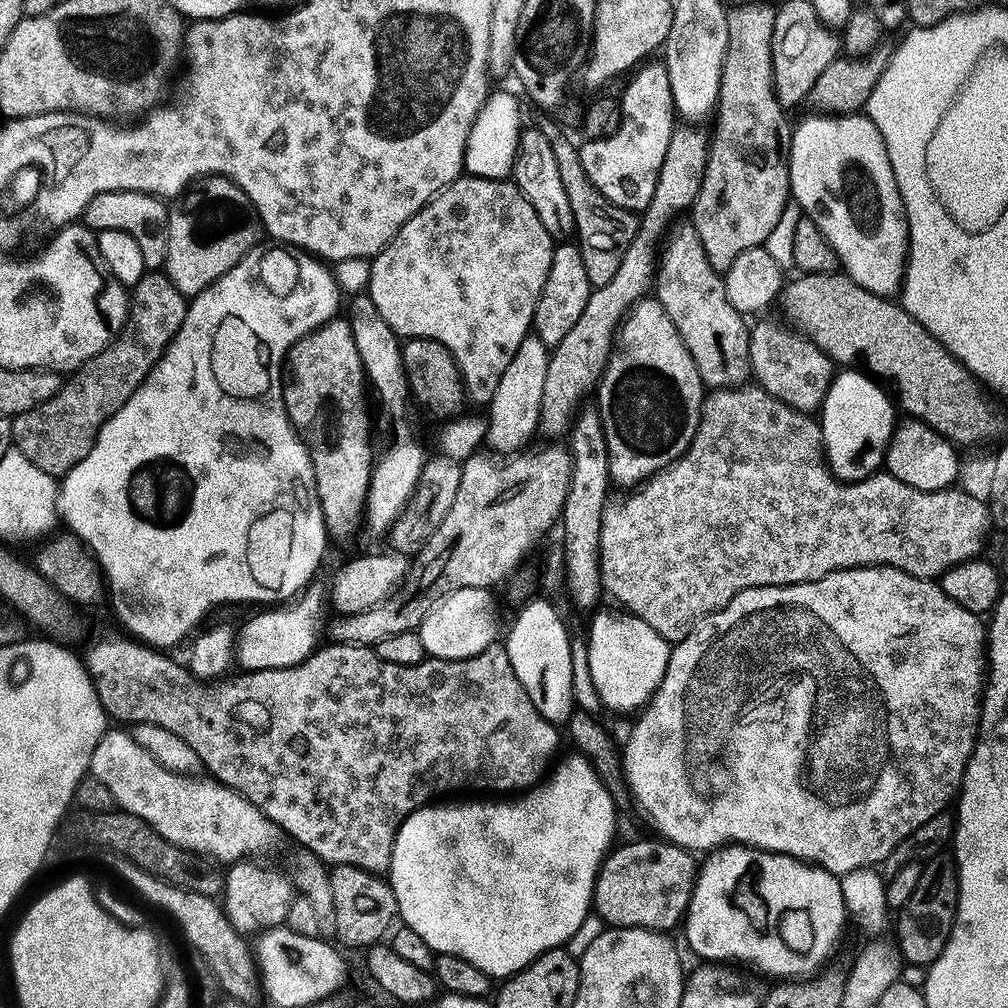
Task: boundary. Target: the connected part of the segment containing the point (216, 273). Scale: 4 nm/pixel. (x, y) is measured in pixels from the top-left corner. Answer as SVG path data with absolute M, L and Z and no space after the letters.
M224 176L199 177L191 181L181 195L175 197L168 209L168 245L162 271L184 297L194 297L206 290L206 286L222 278L222 274L234 267L249 250L257 247L261 243L260 236L262 237L262 225L256 208L234 181Z

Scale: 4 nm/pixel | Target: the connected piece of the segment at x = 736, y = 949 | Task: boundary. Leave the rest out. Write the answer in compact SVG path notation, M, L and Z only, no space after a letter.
M725 844L723 848L715 849L703 857L682 928L688 931L688 944L701 956L699 958L701 961L741 960L742 963L749 964L750 967L757 968L768 976L777 976L777 981L803 982L817 975L827 965L824 963L831 958L832 951L840 944L840 935L844 932L844 920L846 922L846 909L842 898L840 877L833 872L828 872L816 864L809 864L807 860L799 860L777 852L767 852L765 848L749 848L746 844Z

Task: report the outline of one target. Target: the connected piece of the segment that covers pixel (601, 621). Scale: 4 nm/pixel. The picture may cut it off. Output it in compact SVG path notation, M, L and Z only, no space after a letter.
M627 610L616 612L591 613L592 625L588 628L588 676L592 679L592 688L600 695L600 700L612 712L632 712L643 709L655 694L656 688L666 674L668 659L673 650L673 645L654 626L642 622L642 618L633 616Z

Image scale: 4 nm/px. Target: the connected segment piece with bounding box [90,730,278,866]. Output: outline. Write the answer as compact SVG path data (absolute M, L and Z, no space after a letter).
M109 730L104 733L92 752L90 765L91 775L110 790L117 809L142 818L162 834L162 838L174 842L179 848L211 858L224 866L259 857L259 852L275 846L276 825L233 788L204 774L166 770L166 766L154 762L154 758L134 742L131 731L120 731L124 732Z

